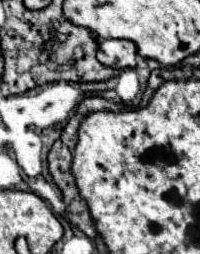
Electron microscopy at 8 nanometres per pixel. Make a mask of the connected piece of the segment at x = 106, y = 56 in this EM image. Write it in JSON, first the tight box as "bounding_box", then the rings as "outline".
{"bounding_box":[97,39,137,69],"outline":[[[105,39],[99,41],[97,59],[113,69],[125,69],[137,65],[137,47],[133,41],[125,39]]]}

